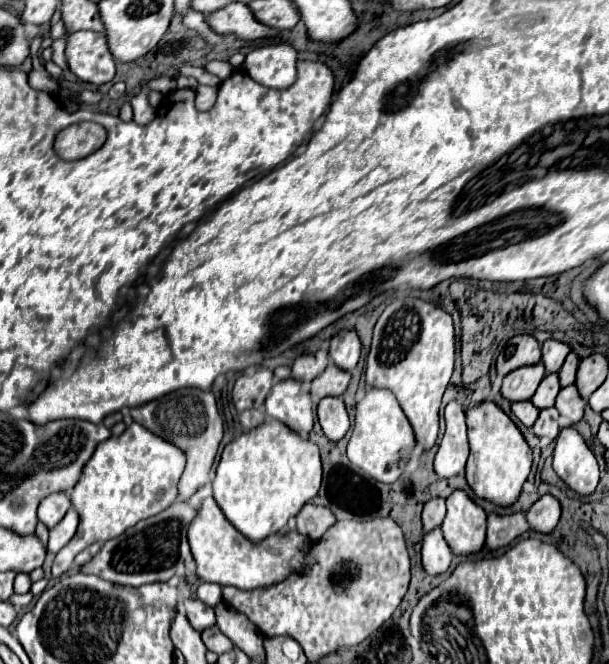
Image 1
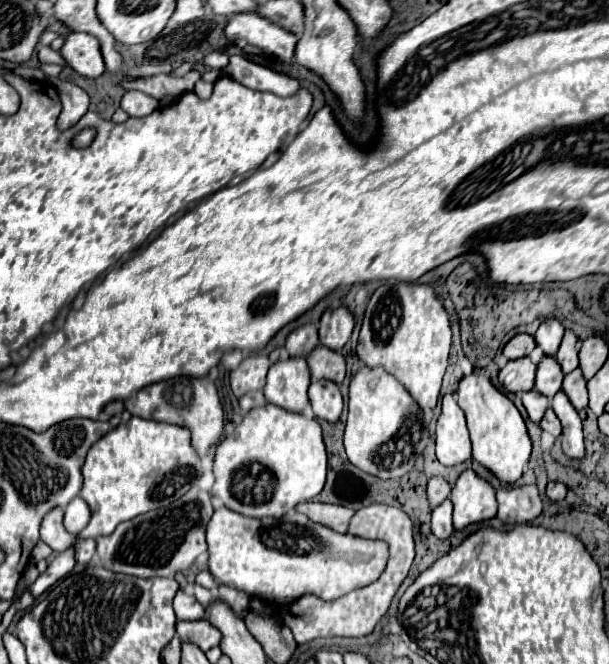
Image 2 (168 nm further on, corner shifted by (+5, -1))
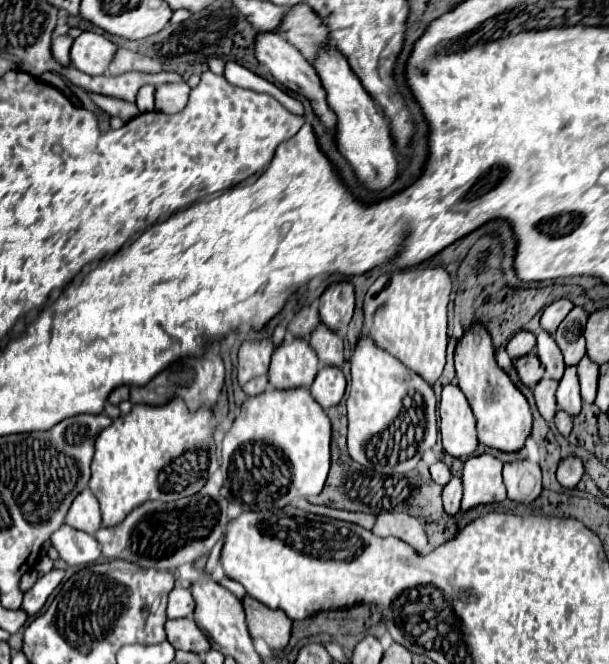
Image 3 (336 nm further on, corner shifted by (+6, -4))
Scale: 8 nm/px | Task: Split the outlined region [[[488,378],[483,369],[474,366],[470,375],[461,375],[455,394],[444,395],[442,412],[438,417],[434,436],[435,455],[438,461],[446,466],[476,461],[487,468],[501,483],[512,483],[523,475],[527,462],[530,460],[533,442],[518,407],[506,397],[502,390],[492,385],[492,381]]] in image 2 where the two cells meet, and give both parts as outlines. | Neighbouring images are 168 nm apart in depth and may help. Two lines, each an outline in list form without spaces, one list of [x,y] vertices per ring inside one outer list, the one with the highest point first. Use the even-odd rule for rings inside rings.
[[[474,366],[470,375],[461,375],[455,394],[466,416],[472,460],[487,468],[501,483],[512,483],[523,475],[530,460],[533,442],[518,407],[488,378],[483,369]]]
[[[444,395],[441,408],[442,412],[438,417],[434,436],[436,458],[446,466],[469,463],[472,460],[471,438],[465,413],[457,402],[457,395]]]

